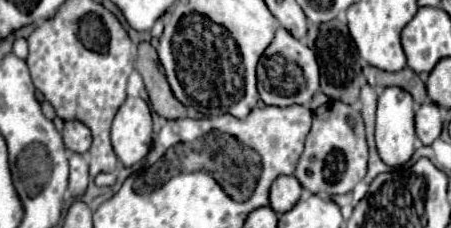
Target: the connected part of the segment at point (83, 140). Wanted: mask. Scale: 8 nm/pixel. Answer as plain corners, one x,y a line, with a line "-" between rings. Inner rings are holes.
65,122
63,142
71,152
85,154
89,150
89,146
91,146
91,132
81,122

